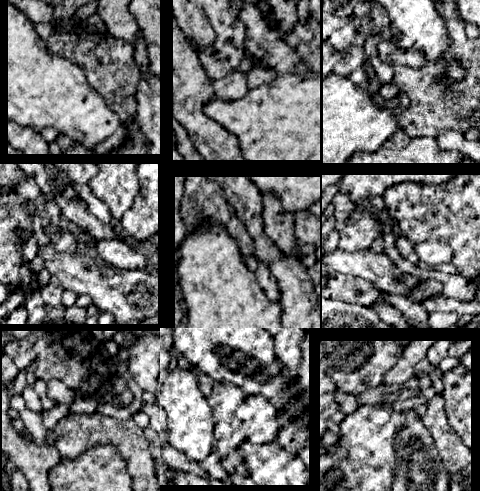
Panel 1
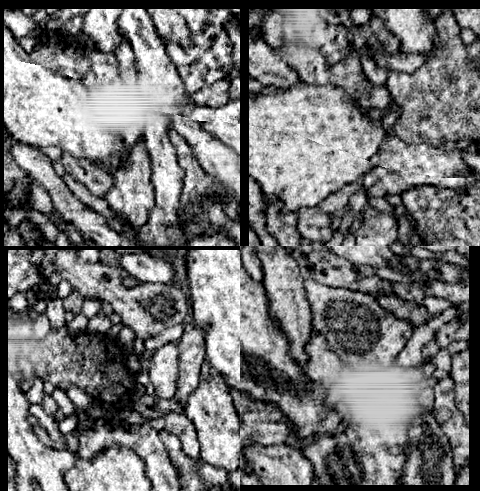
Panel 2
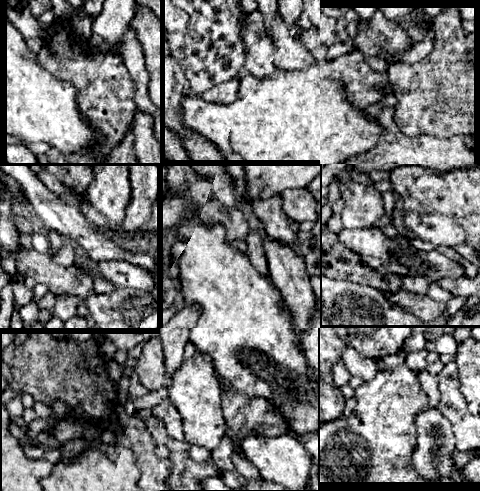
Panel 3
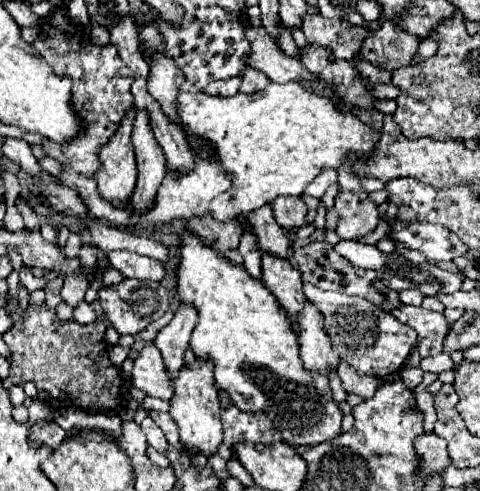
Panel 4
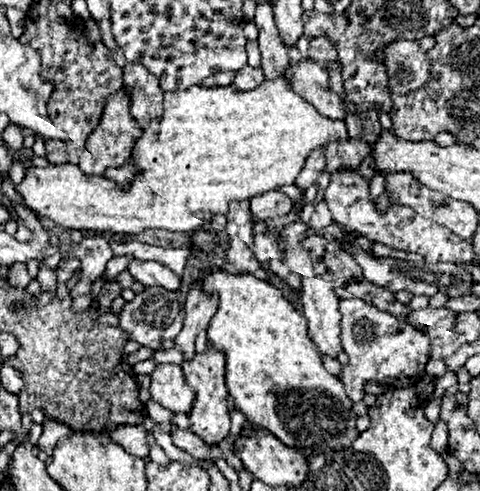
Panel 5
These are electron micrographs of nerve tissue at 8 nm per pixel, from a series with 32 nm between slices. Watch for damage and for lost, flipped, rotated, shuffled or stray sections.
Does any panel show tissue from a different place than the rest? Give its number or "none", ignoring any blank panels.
none

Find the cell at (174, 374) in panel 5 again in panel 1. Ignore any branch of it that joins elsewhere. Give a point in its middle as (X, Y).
(145, 359)

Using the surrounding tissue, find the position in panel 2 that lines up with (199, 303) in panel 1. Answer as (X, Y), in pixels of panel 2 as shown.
(203, 297)

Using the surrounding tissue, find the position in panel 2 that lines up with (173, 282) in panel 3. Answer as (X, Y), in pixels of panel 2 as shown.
(186, 297)

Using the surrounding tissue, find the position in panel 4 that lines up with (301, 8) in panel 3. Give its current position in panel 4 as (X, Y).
(301, 3)

